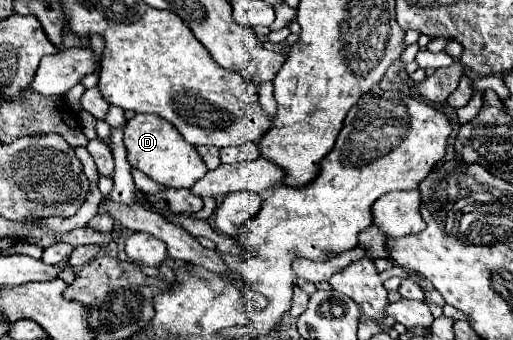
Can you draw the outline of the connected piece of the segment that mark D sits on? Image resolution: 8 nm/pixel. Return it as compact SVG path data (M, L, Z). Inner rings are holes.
M139 113L131 121L127 121L123 143L127 147L127 159L129 159L131 167L143 171L145 175L155 179L163 187L189 189L199 179L203 179L203 175L209 171L205 167L203 159L199 157L199 153L195 151L195 147L191 147L191 143L187 143L179 135L179 131L175 131L175 127L171 127L171 123L167 123L165 119L159 119L157 115Z

